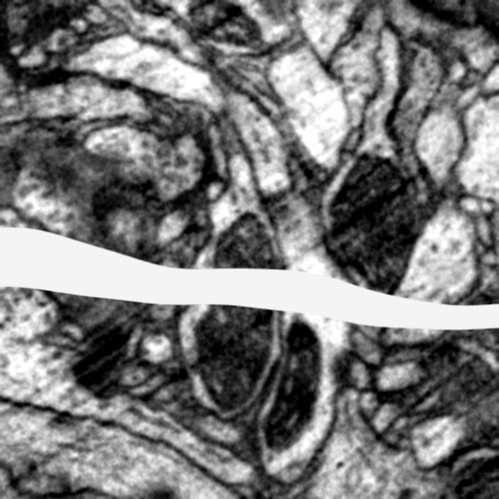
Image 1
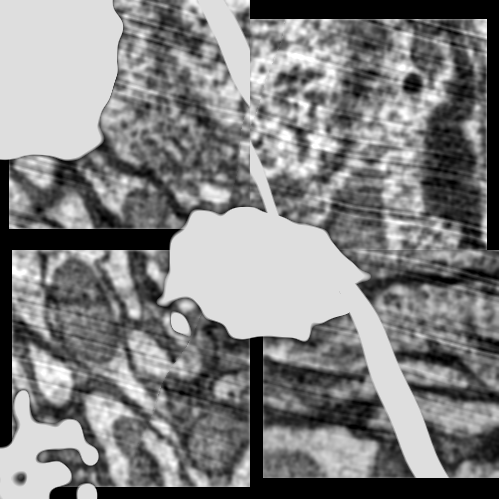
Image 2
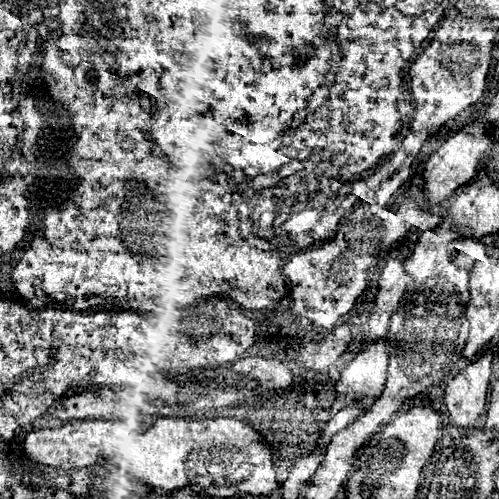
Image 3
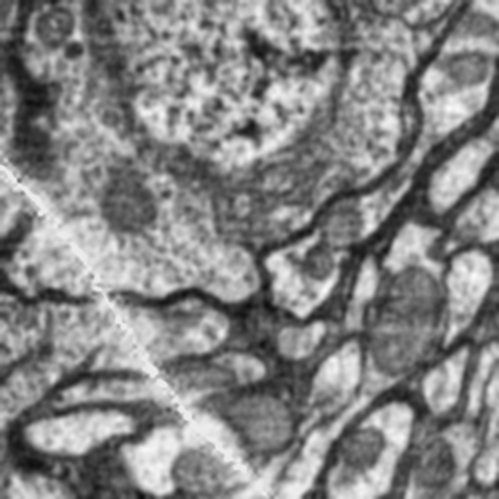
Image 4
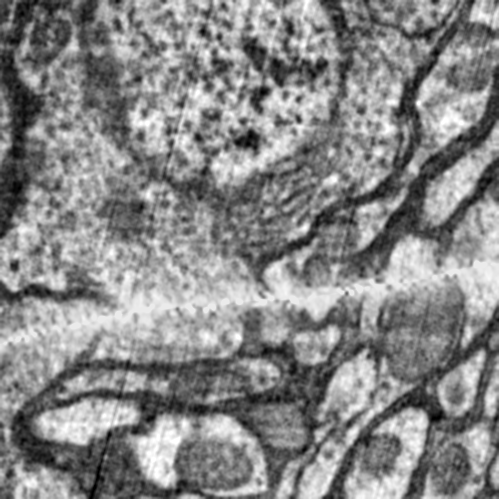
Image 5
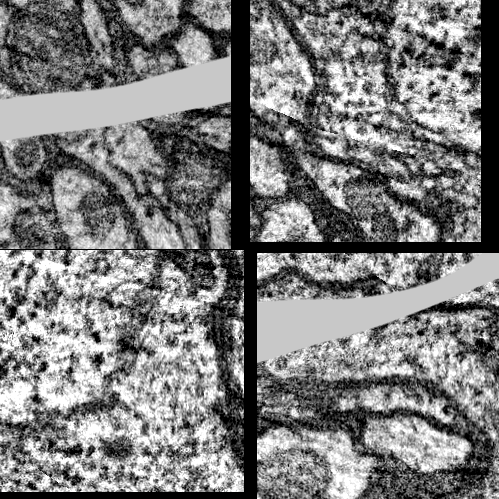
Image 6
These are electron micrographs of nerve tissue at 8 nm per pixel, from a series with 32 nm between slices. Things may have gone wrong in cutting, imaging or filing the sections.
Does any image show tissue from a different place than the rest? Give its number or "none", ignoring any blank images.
1

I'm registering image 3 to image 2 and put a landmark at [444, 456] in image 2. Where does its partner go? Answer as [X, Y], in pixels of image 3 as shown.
[84, 487]

